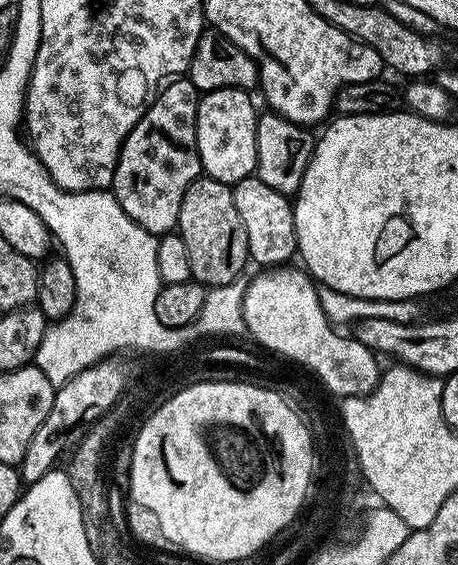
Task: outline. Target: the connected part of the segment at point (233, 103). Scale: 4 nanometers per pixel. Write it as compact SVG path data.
M218 89L201 94L196 118L196 148L203 174L214 181L235 185L256 170L256 121L253 96L242 89Z

